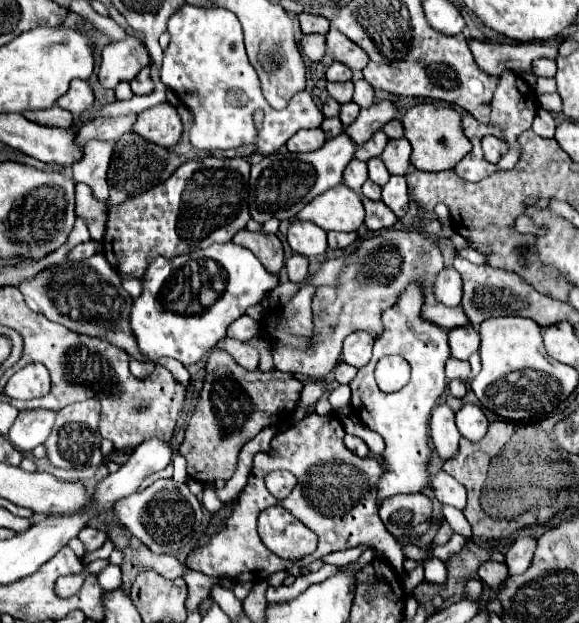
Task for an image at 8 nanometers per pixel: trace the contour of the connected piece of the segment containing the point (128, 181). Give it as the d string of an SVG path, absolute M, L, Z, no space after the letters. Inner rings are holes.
M177 107L177 111L179 111L179 117L183 121L185 131L183 131L181 141L175 147L159 149L157 145L147 145L147 141L133 131L121 135L121 139L115 143L113 163L109 163L109 191L111 191L111 195L109 195L107 209L111 205L121 205L121 203L125 203L125 199L131 199L135 195L141 195L141 193L153 189L155 185L169 179L179 165L183 165L189 159L197 159L197 151L189 145L189 139L187 139L189 129L193 125L193 115L187 107Z

